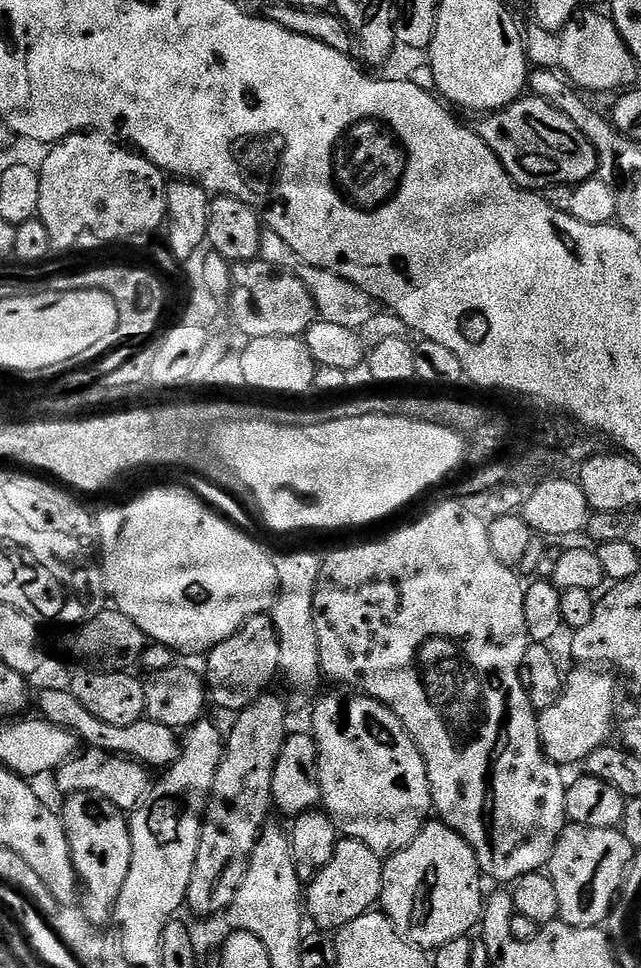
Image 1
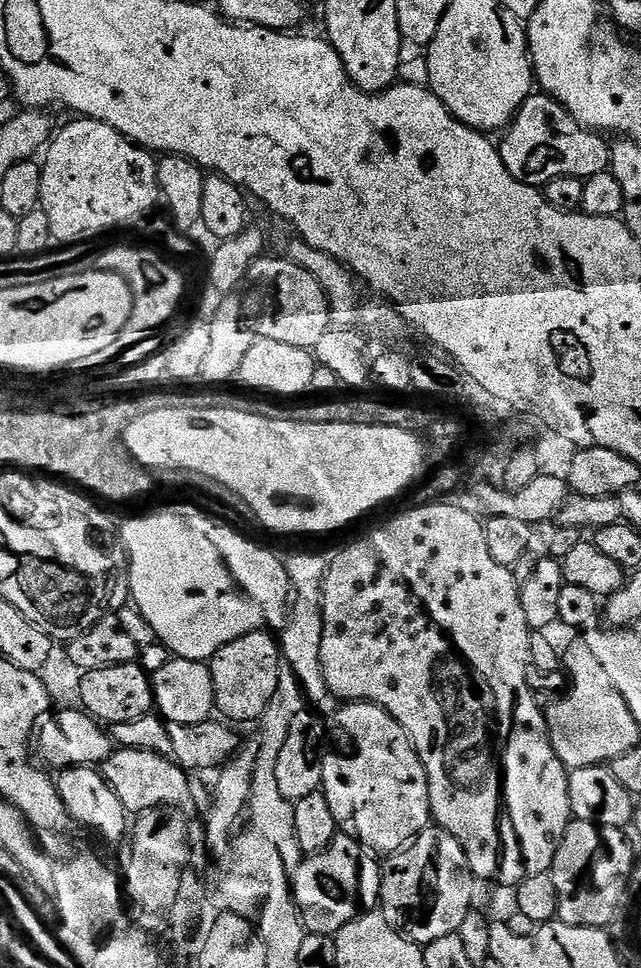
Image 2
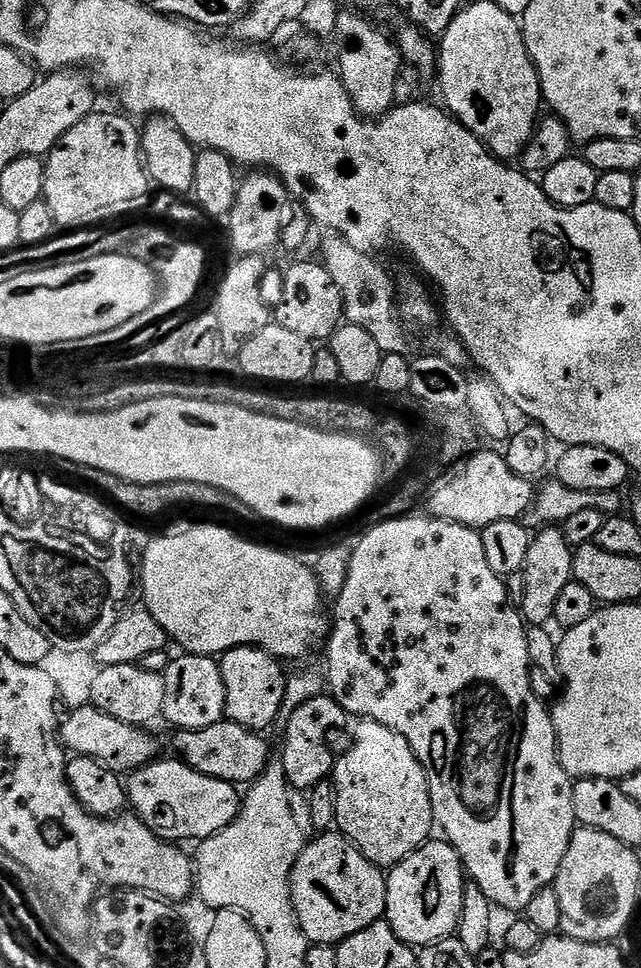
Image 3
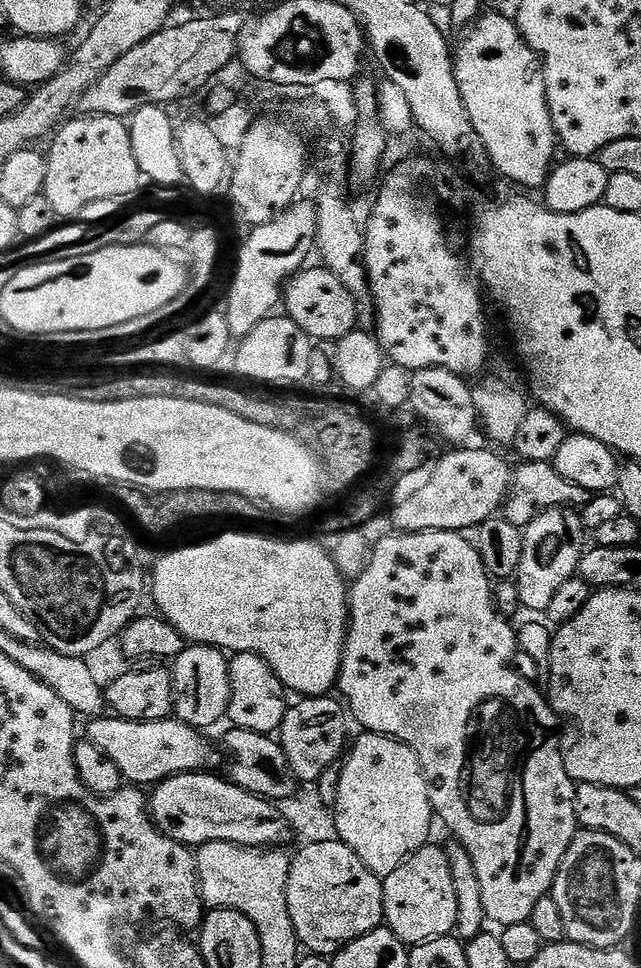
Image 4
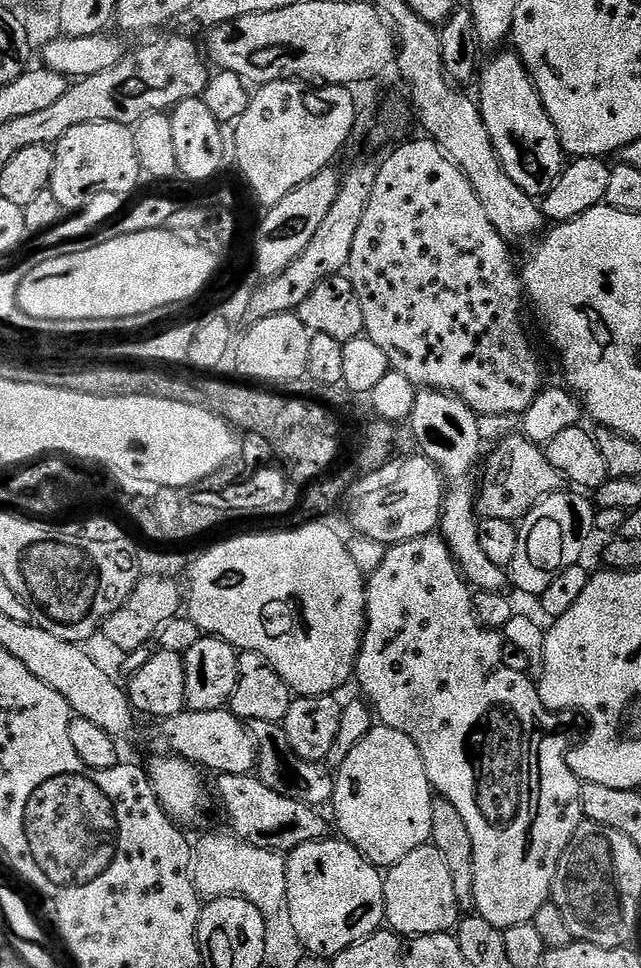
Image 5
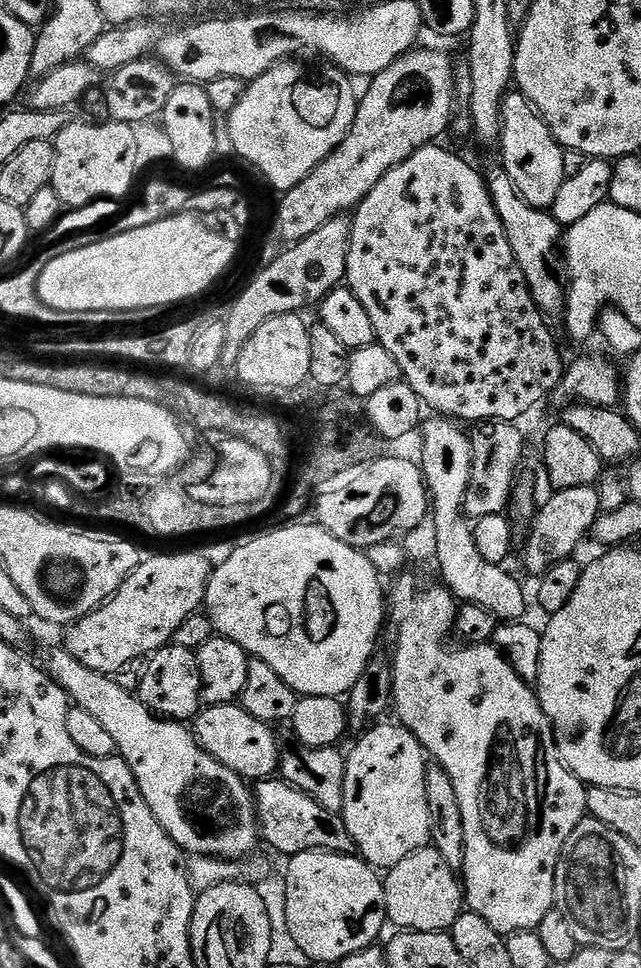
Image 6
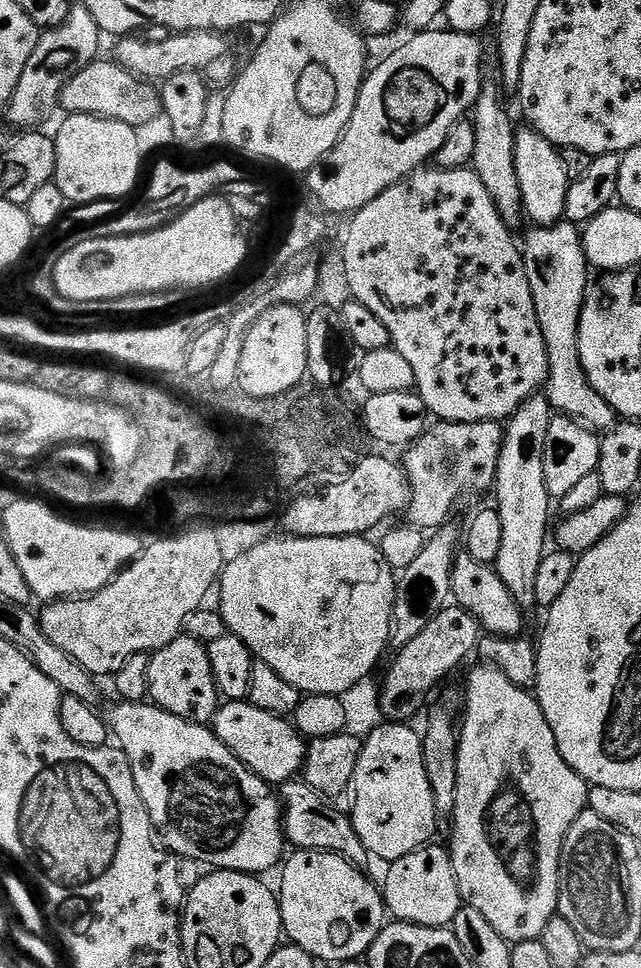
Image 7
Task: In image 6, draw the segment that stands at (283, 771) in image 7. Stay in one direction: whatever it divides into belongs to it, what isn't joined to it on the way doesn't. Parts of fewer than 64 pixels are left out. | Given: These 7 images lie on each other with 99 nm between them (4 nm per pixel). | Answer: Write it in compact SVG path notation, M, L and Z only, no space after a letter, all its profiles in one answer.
M239 703L210 704L201 707L200 713L191 721L190 731L197 742L213 756L222 766L230 766L234 774L238 774L249 782L267 780L277 775L280 766L281 741L276 740L273 725L258 722Z

